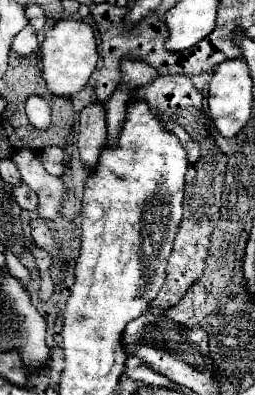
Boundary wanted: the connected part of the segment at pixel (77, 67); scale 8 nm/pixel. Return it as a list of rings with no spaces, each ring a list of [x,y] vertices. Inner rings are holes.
[[[61,19],[45,33],[45,41],[41,45],[41,65],[43,65],[43,79],[53,95],[73,97],[75,93],[79,93],[87,85],[91,73],[95,71],[97,61],[99,53],[95,31],[87,23],[75,19]]]

